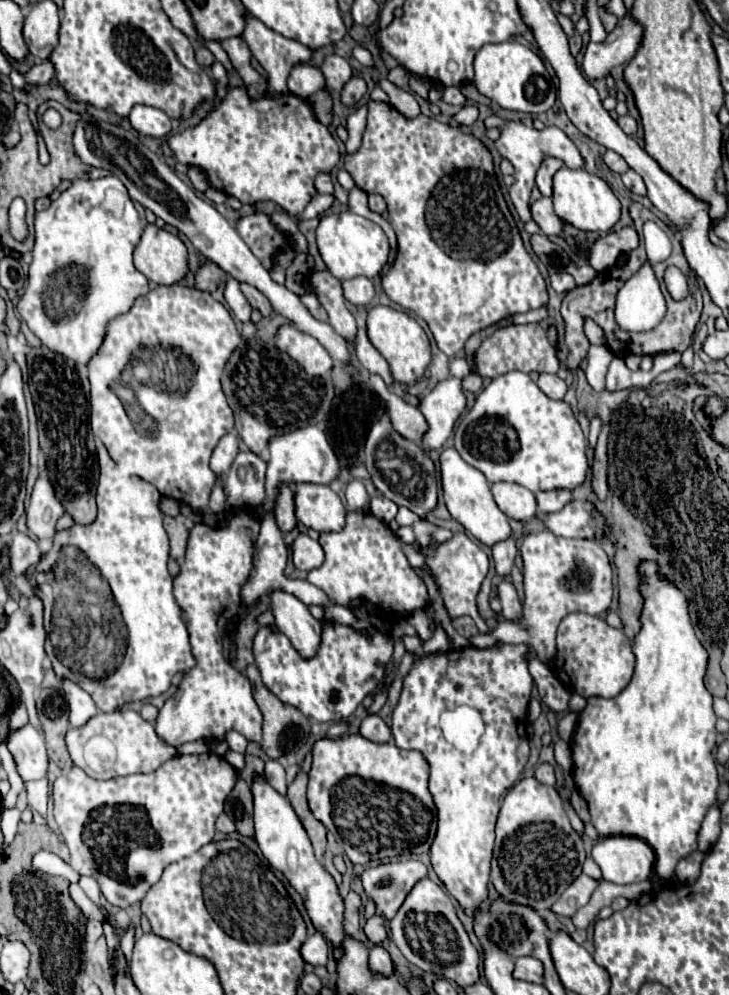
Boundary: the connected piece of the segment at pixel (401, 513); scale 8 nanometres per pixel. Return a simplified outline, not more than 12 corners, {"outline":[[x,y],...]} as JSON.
{"outline":[[399,507],[395,521],[411,527],[421,521],[407,507]]}

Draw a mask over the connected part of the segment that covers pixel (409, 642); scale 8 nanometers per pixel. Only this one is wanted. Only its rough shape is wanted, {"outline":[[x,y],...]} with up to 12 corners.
{"outline":[[403,637],[407,653],[423,657],[421,639]]}

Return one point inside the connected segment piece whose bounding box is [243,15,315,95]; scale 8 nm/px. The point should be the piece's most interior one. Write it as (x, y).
(276, 55)

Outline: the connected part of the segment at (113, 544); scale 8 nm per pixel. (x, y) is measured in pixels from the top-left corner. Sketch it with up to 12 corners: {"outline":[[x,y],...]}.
{"outline":[[101,441],[97,521],[55,535],[101,571],[129,633],[99,711],[165,693],[195,665],[167,571],[161,493]]}

